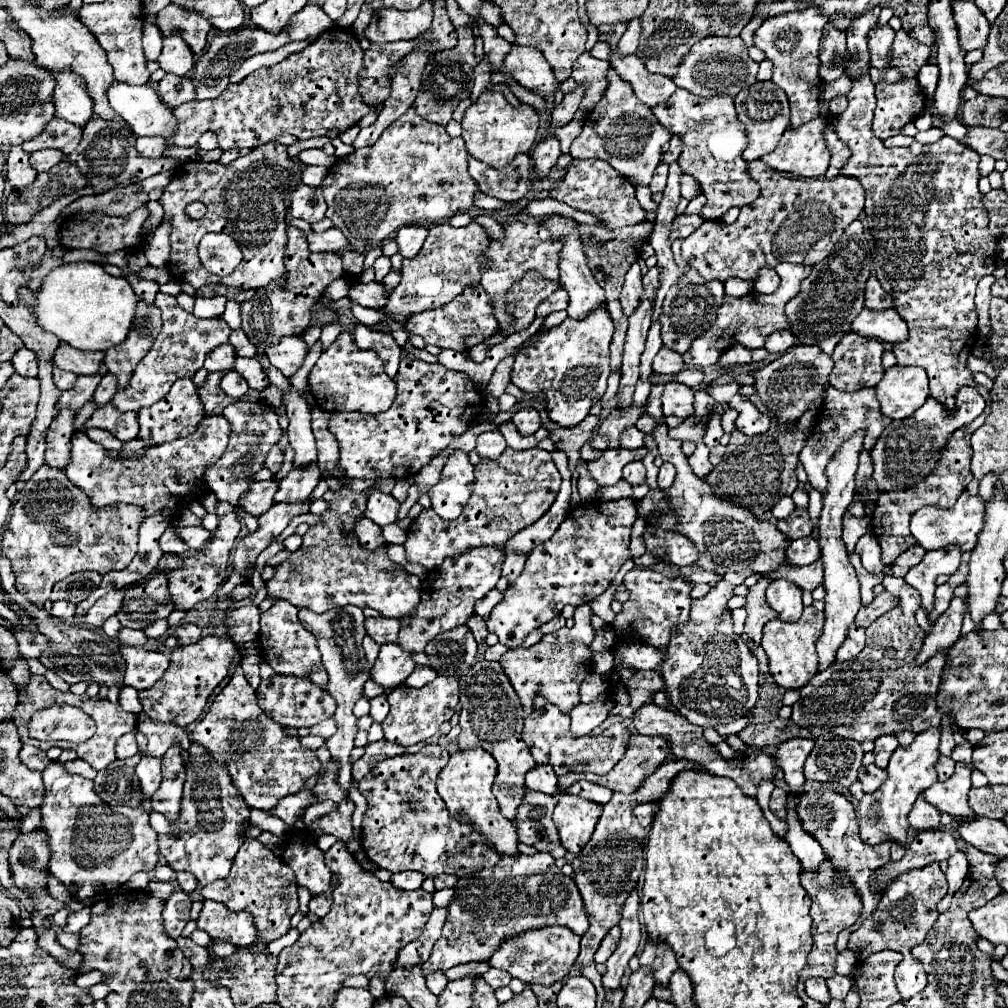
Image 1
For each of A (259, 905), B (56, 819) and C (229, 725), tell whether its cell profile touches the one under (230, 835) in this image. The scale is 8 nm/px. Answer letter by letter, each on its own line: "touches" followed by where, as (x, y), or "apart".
A: touches (230, 866)
B: touches (158, 845)
C: touches (225, 770)

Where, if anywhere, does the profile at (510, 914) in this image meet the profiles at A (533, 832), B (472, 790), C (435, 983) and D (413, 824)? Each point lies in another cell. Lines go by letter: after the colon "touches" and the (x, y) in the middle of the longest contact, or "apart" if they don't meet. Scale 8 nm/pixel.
A: touches (548, 853)
B: touches (510, 856)
C: touches (433, 972)
D: touches (481, 868)

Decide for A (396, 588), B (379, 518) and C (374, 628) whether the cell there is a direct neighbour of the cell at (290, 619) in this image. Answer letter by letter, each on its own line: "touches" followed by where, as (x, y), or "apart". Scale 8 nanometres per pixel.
A: touches (288, 601)
B: apart
C: apart

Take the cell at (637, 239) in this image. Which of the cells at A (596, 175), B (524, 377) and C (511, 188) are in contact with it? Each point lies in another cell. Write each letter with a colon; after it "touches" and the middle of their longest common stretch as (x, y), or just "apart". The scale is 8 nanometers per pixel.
A: touches (624, 226)
B: touches (611, 337)
C: apart

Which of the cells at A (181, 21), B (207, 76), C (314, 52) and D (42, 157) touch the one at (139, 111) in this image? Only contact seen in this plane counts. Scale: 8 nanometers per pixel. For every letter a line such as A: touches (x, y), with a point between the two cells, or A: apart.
A: apart
B: apart
C: touches (176, 128)
D: apart

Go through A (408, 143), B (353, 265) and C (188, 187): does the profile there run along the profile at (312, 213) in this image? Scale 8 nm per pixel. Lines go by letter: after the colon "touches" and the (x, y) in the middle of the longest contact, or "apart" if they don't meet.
A: touches (325, 200)
B: apart
C: touches (291, 193)

